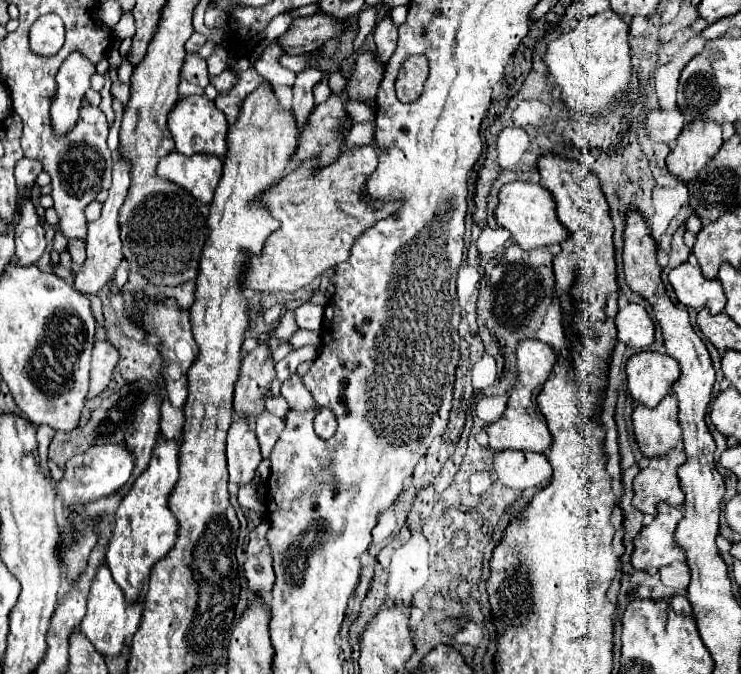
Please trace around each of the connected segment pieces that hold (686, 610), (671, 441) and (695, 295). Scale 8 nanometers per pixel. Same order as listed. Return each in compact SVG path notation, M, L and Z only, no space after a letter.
M677 594L677 596L669 598L669 604L671 604L671 608L673 608L677 614L691 616L691 604L689 604L687 596L681 596L681 594Z
M667 394L659 406L645 408L639 404L633 412L633 432L641 452L647 458L665 456L681 440L677 422L677 396Z
M689 262L673 268L669 272L669 282L679 298L681 304L691 308L707 308L713 314L719 314L725 308L725 292L721 282L709 280L703 276L699 266L693 266Z

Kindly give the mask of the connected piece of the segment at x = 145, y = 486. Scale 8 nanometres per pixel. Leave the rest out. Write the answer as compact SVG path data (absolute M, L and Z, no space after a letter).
M159 436L157 446L153 448L149 468L135 480L131 490L121 500L115 514L113 538L107 546L107 568L113 574L113 580L121 586L127 602L139 602L145 592L145 580L149 578L153 566L163 560L173 544L177 542L177 520L167 508L167 500L179 480L179 448L173 440Z

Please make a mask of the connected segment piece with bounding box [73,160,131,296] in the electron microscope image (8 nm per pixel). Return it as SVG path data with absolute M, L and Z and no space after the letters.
M119 160L113 168L113 184L109 188L109 198L103 202L101 208L101 216L95 222L87 224L87 258L81 264L81 268L75 274L73 280L73 288L85 296L97 294L103 286L107 286L107 282L111 280L111 276L115 274L119 262L123 260L121 254L121 238L119 238L119 226L117 226L117 212L127 196L127 188L129 188L129 162Z

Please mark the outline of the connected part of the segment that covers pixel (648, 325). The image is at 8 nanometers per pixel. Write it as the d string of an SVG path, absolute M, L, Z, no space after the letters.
M629 302L623 308L619 308L615 316L615 328L617 328L617 338L631 348L645 350L647 346L653 344L655 324L649 312L641 304Z

